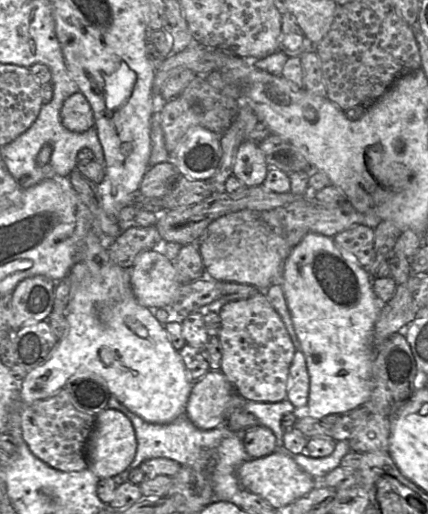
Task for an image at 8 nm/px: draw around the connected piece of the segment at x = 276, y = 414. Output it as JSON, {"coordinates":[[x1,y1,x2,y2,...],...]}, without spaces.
{"coordinates":[[287,399,276,403,247,401,245,409,256,416,261,425,273,431,276,436,276,447,283,447,283,437,286,430,282,425,282,418,284,415,294,412,295,407,291,402]]}

